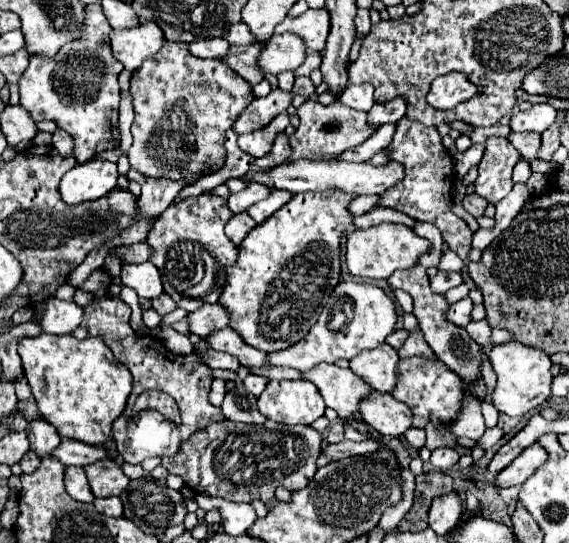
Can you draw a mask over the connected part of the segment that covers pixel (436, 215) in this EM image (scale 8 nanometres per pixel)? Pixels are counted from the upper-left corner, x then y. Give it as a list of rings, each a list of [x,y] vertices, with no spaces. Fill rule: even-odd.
[[[402,118],[402,120],[398,122],[396,134],[394,134],[390,146],[386,148],[386,152],[388,152],[390,160],[400,162],[400,164],[404,166],[404,178],[402,178],[402,182],[390,186],[390,190],[386,190],[386,192],[380,194],[378,206],[390,208],[390,204],[402,204],[402,208],[408,208],[408,212],[410,212],[410,206],[412,206],[412,204],[428,204],[428,206],[426,206],[426,220],[420,220],[420,222],[432,222],[434,226],[438,226],[438,230],[442,232],[444,242],[448,244],[448,248],[454,250],[454,252],[466,262],[466,260],[468,260],[470,246],[472,246],[472,230],[468,228],[468,224],[466,224],[462,218],[458,218],[458,216],[452,214],[452,186],[454,186],[454,180],[456,180],[456,178],[454,178],[454,170],[452,170],[454,166],[452,166],[450,154],[446,152],[446,148],[444,148],[442,142],[440,142],[438,130],[436,130],[436,128],[426,128],[426,126],[422,126],[420,122],[412,122],[412,120],[408,120],[408,118]]]

